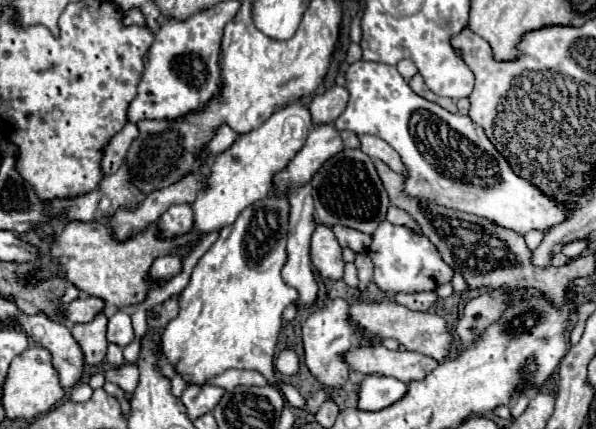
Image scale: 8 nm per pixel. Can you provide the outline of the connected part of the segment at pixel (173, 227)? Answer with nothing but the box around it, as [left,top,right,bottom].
[156,205,194,239]

